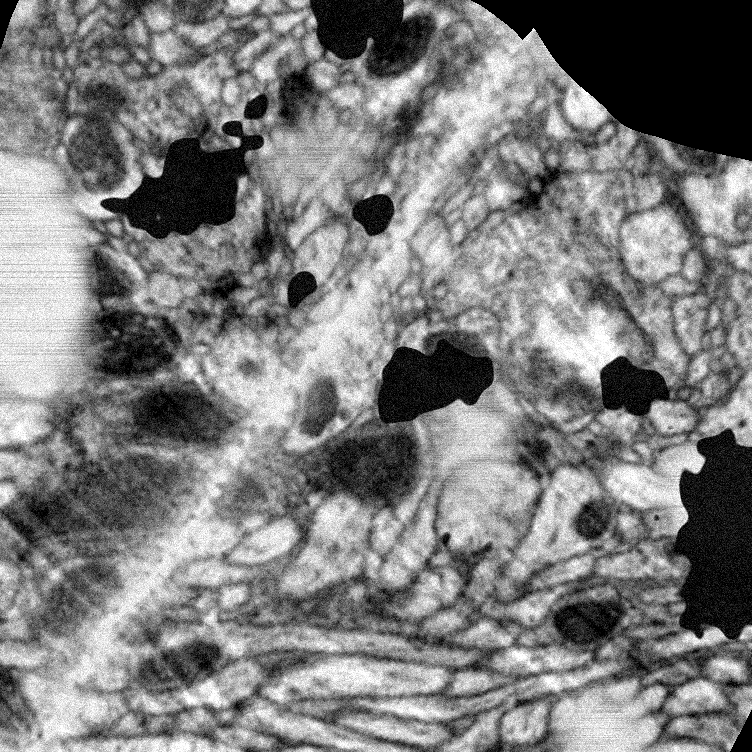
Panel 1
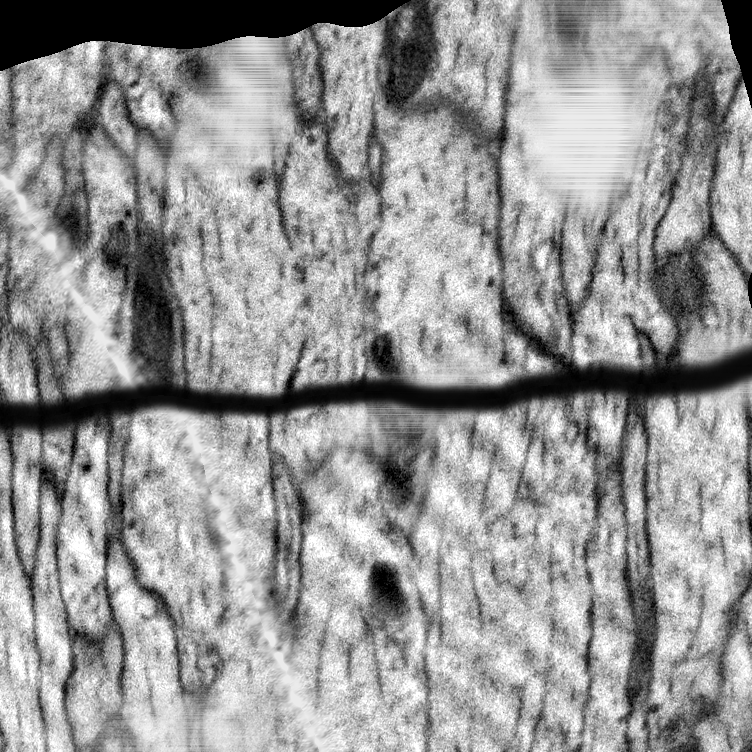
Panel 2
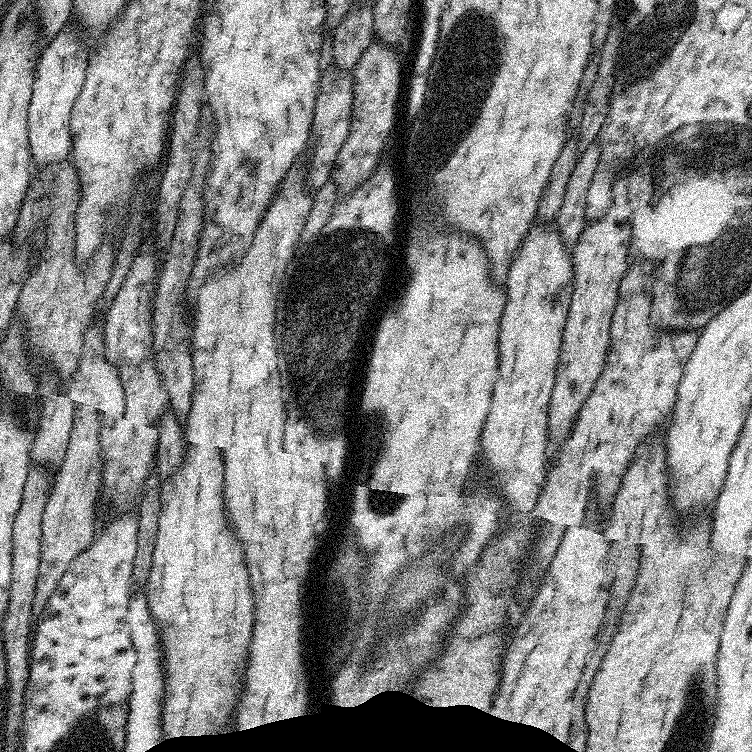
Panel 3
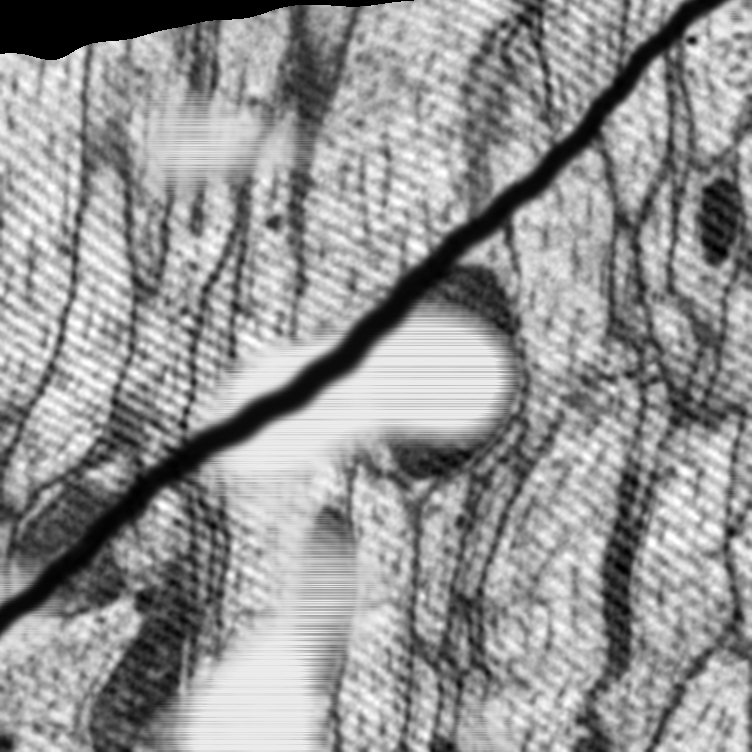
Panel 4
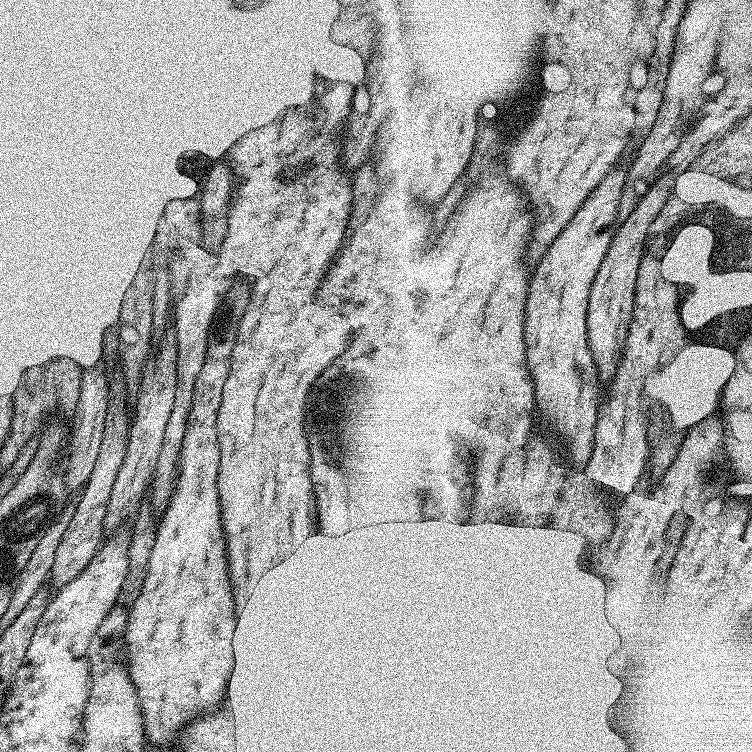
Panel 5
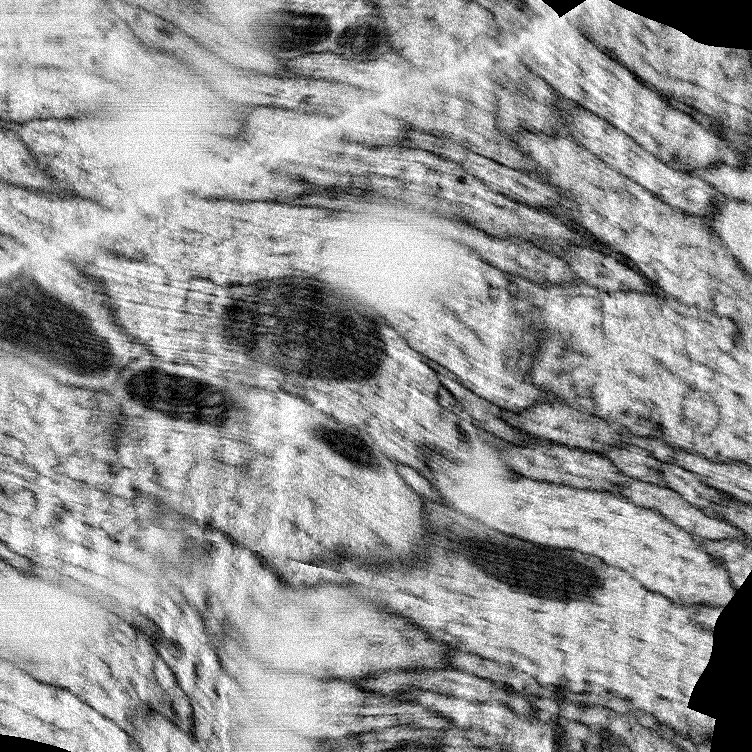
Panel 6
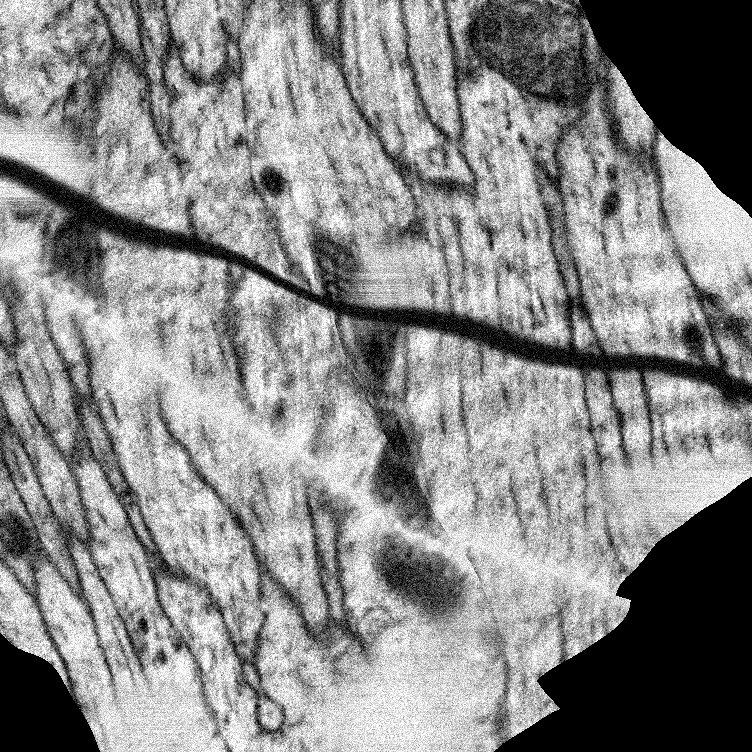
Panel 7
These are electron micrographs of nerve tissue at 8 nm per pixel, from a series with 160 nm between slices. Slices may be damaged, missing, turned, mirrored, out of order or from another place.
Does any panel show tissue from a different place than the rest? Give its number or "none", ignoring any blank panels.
1

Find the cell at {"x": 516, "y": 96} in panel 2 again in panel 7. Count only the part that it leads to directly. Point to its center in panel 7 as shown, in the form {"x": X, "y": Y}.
{"x": 373, "y": 39}

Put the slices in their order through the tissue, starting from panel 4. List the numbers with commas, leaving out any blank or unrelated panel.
4, 3, 6, 5, 7, 2

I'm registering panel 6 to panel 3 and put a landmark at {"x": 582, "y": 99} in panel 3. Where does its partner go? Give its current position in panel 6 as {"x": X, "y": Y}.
{"x": 504, "y": 664}

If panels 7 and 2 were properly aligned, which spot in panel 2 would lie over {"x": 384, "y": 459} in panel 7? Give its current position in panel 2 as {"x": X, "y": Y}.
{"x": 382, "y": 571}

